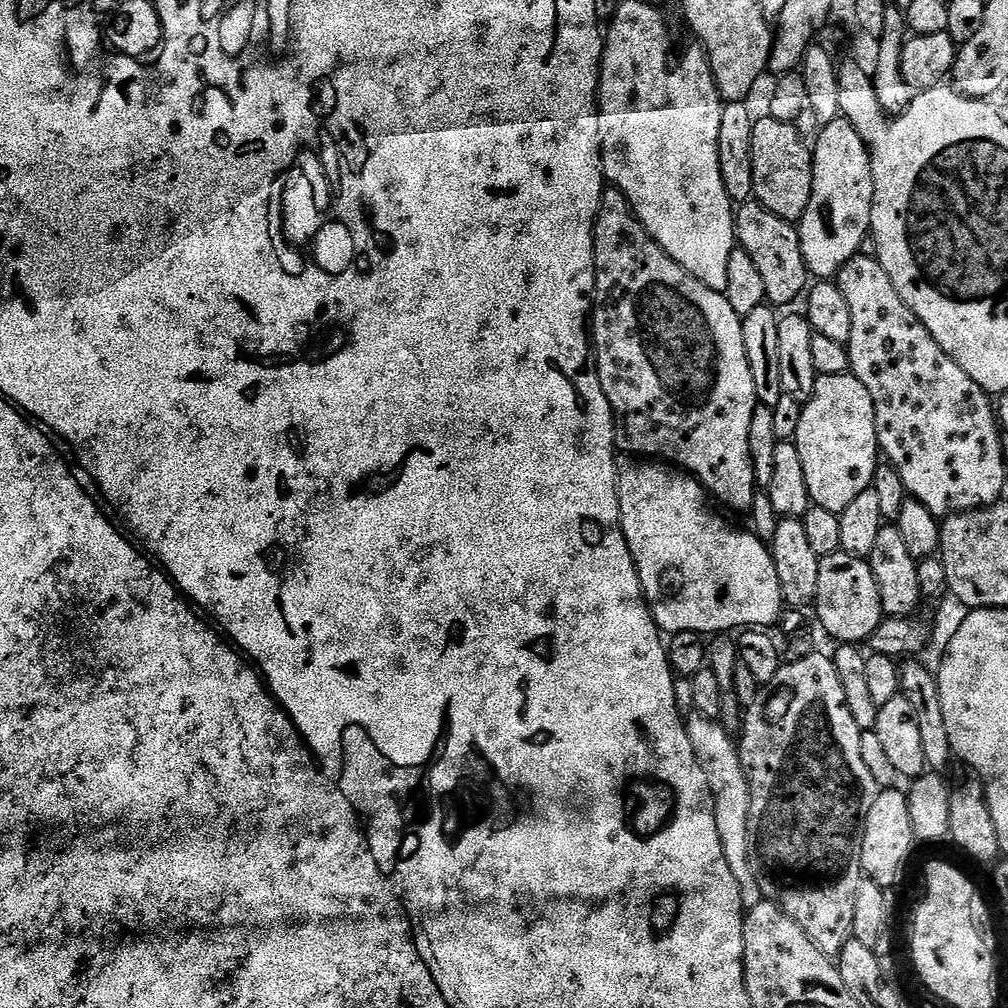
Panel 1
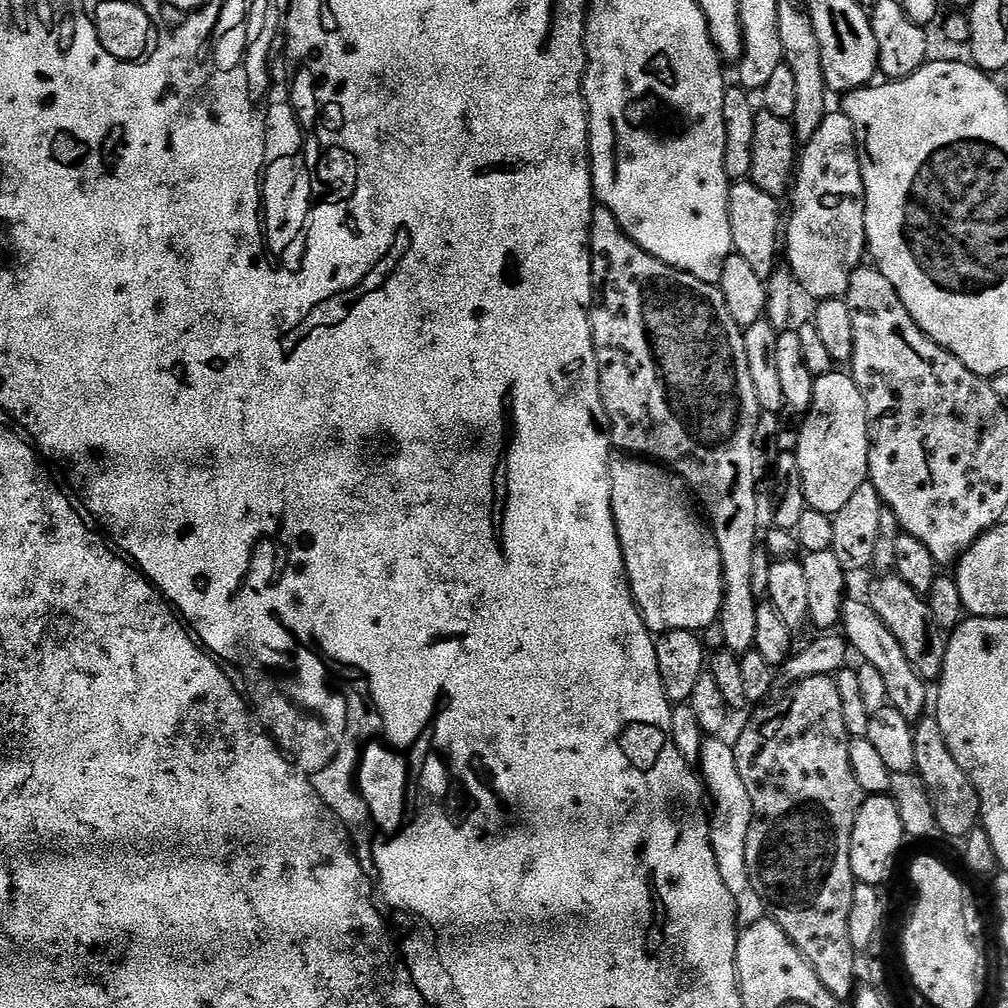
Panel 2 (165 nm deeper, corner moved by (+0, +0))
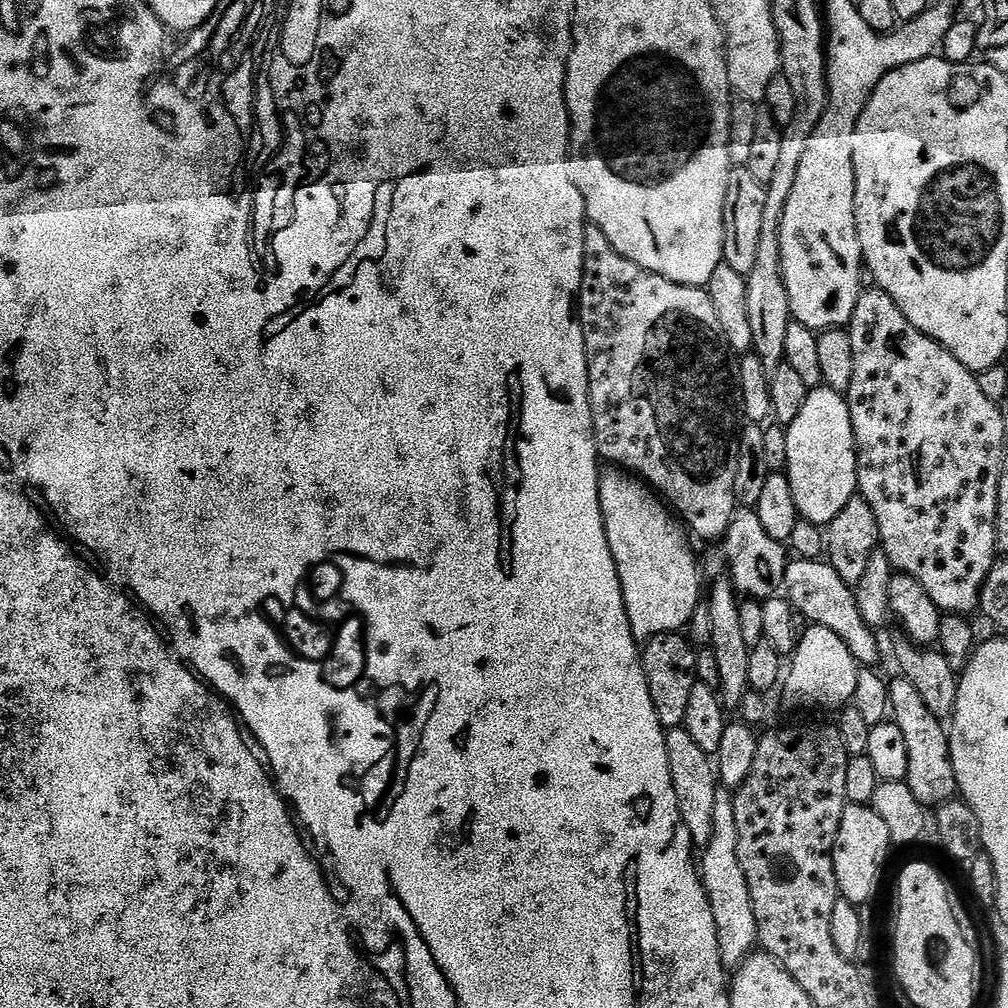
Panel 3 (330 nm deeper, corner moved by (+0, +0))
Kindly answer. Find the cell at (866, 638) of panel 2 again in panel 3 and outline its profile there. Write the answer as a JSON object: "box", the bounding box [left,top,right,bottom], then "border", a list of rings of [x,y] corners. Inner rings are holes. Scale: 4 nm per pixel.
{"box":[782,559,880,666],"border":[[[789,559],[788,565],[786,566],[786,574],[784,575],[782,592],[789,602],[791,602],[792,611],[799,614],[803,619],[805,616],[808,619],[807,623],[809,625],[817,628],[825,628],[826,630],[834,630],[834,634],[841,636],[846,642],[850,654],[854,654],[857,664],[861,666],[872,666],[877,663],[875,660],[880,656],[880,640],[872,633],[875,632],[873,625],[866,623],[862,618],[862,610],[858,610],[853,585],[847,584],[838,574],[838,570],[834,570],[832,564],[825,562],[823,559]]]}

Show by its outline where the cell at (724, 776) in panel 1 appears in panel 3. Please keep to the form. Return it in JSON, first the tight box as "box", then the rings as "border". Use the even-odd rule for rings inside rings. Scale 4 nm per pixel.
{"box":[698,791,757,970],"border":[[[727,791],[716,793],[712,836],[703,845],[704,861],[698,864],[698,871],[704,882],[704,893],[708,896],[710,910],[714,914],[714,926],[718,930],[718,950],[722,954],[725,969],[735,970],[752,955],[757,947],[756,919],[750,898],[750,886],[742,866],[738,866],[738,826],[734,822],[732,796]]]}

